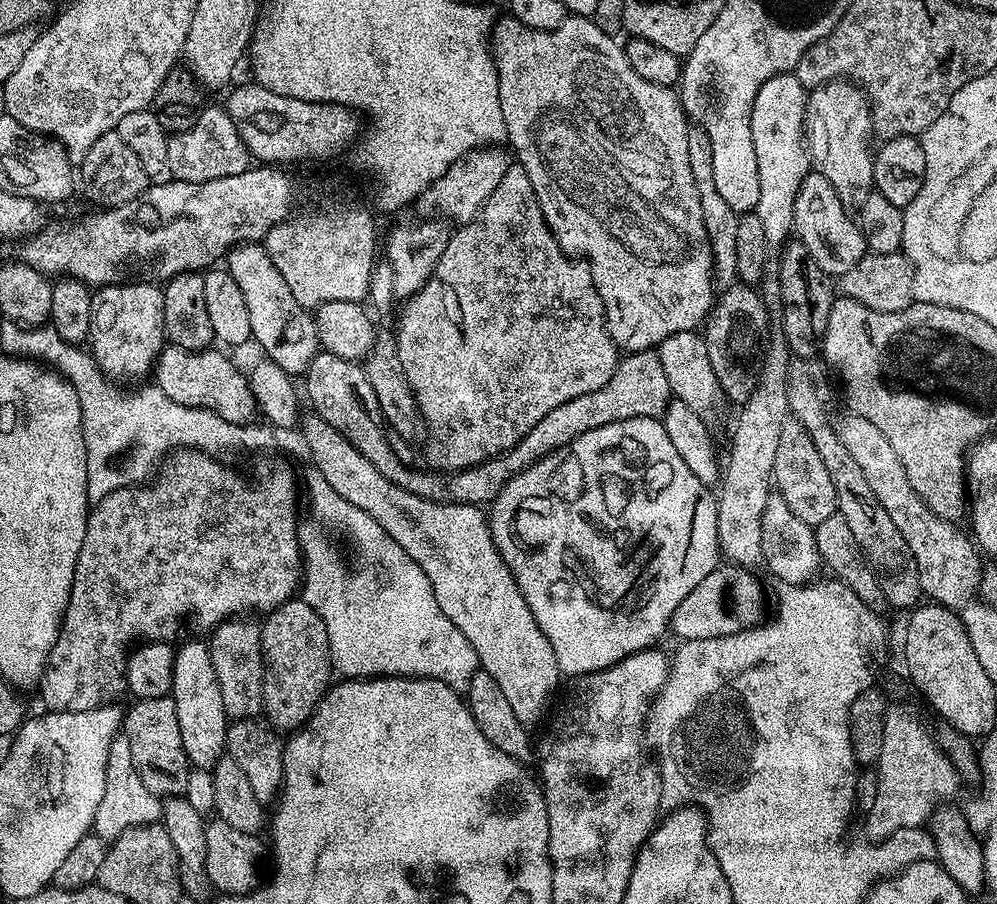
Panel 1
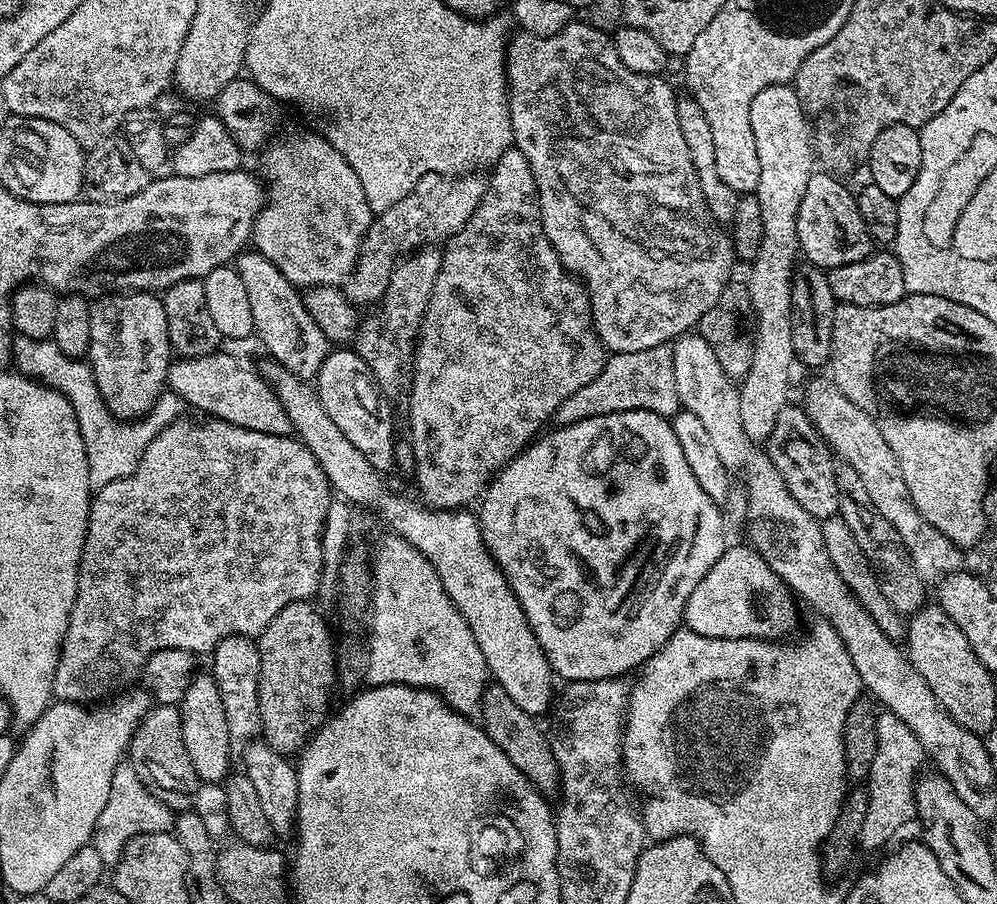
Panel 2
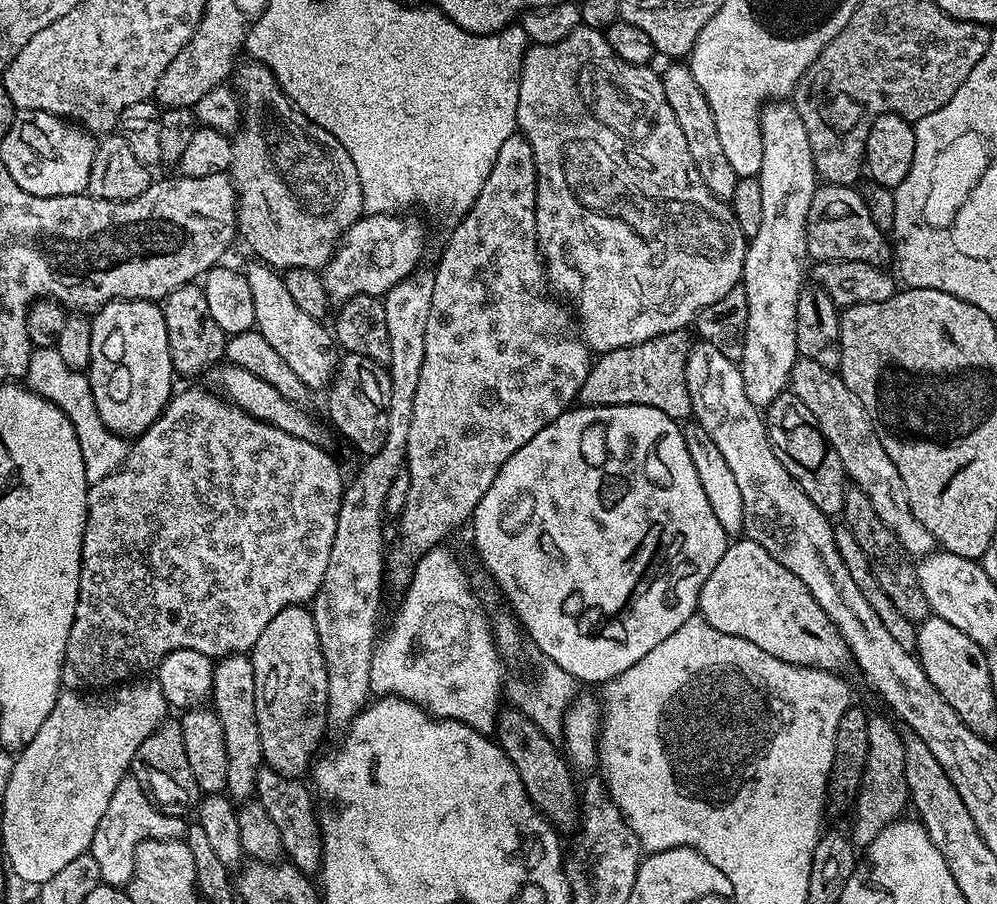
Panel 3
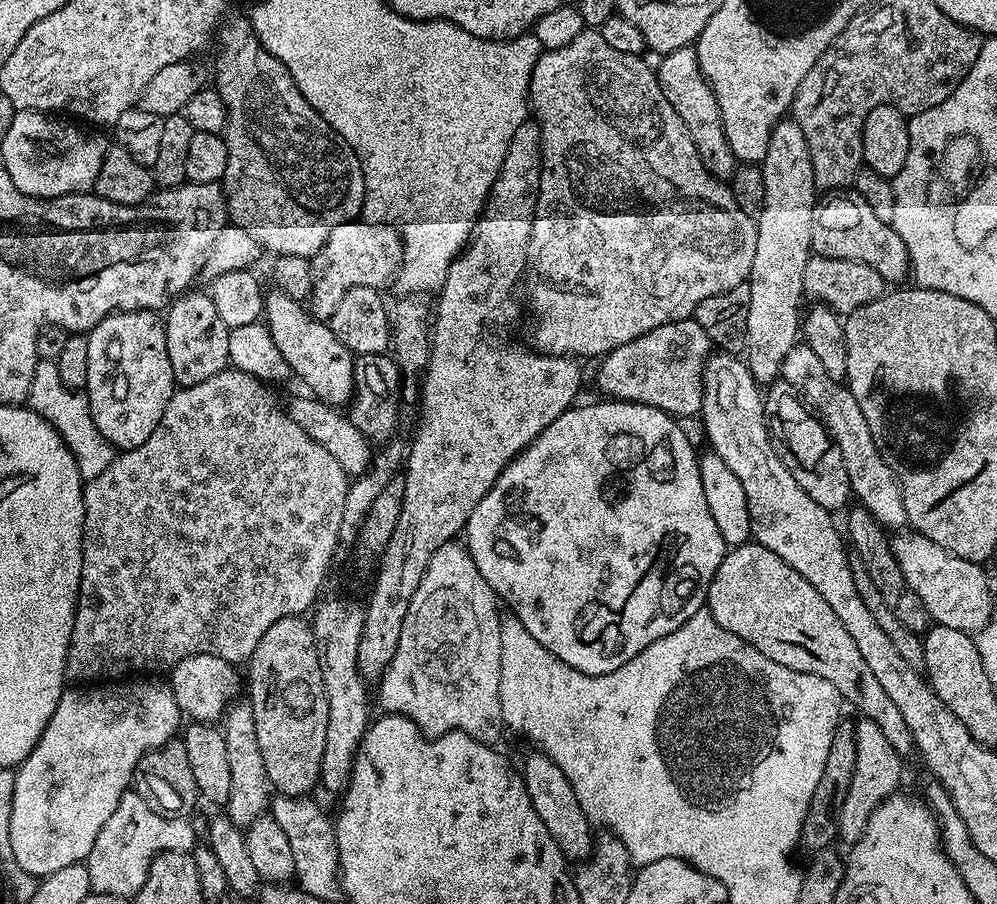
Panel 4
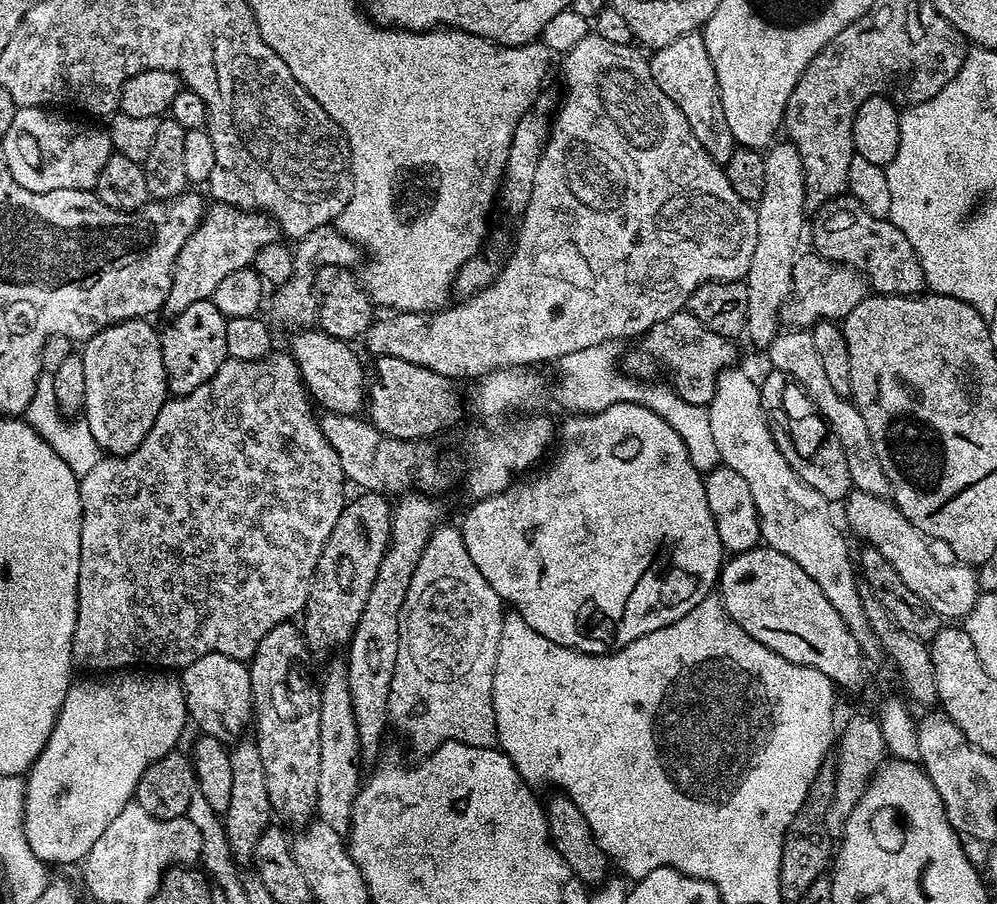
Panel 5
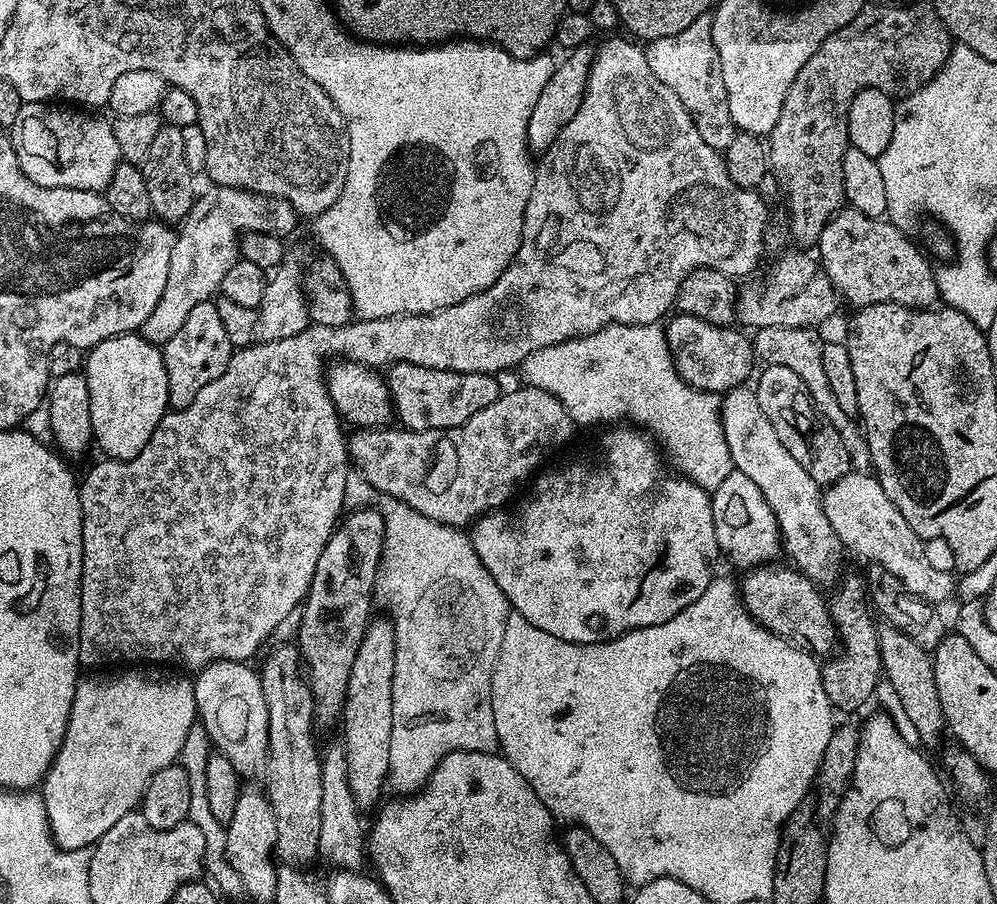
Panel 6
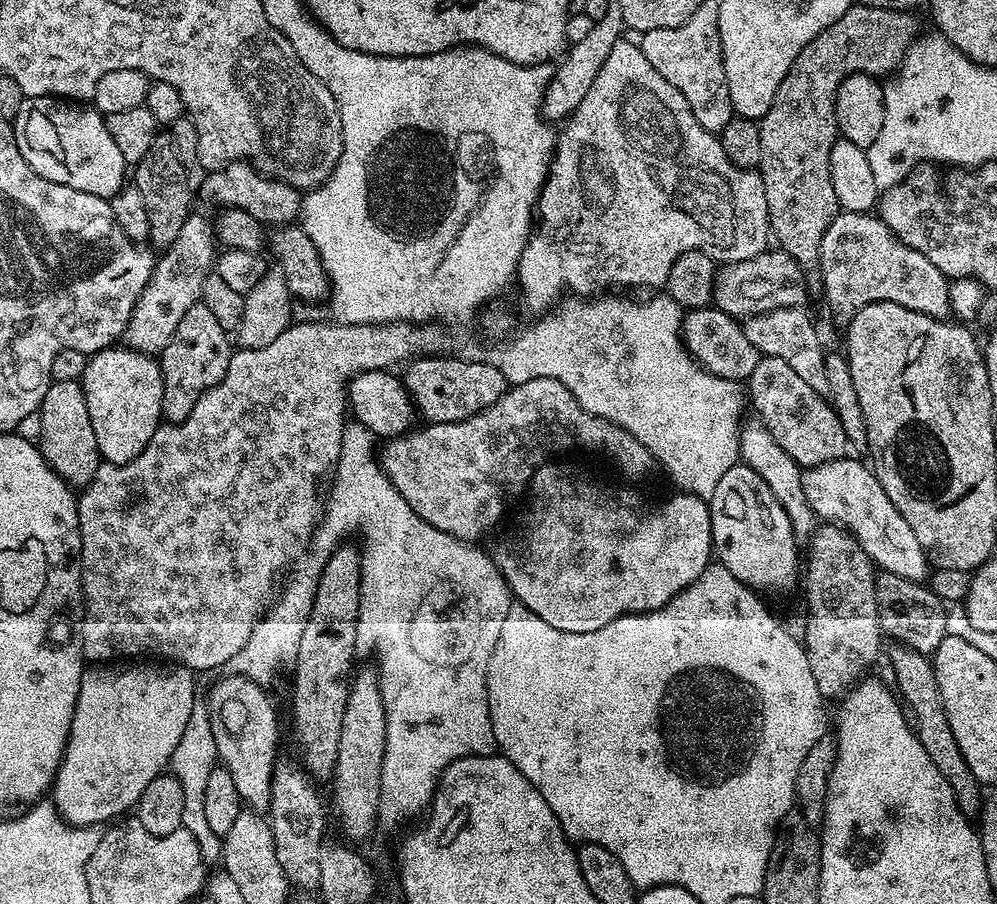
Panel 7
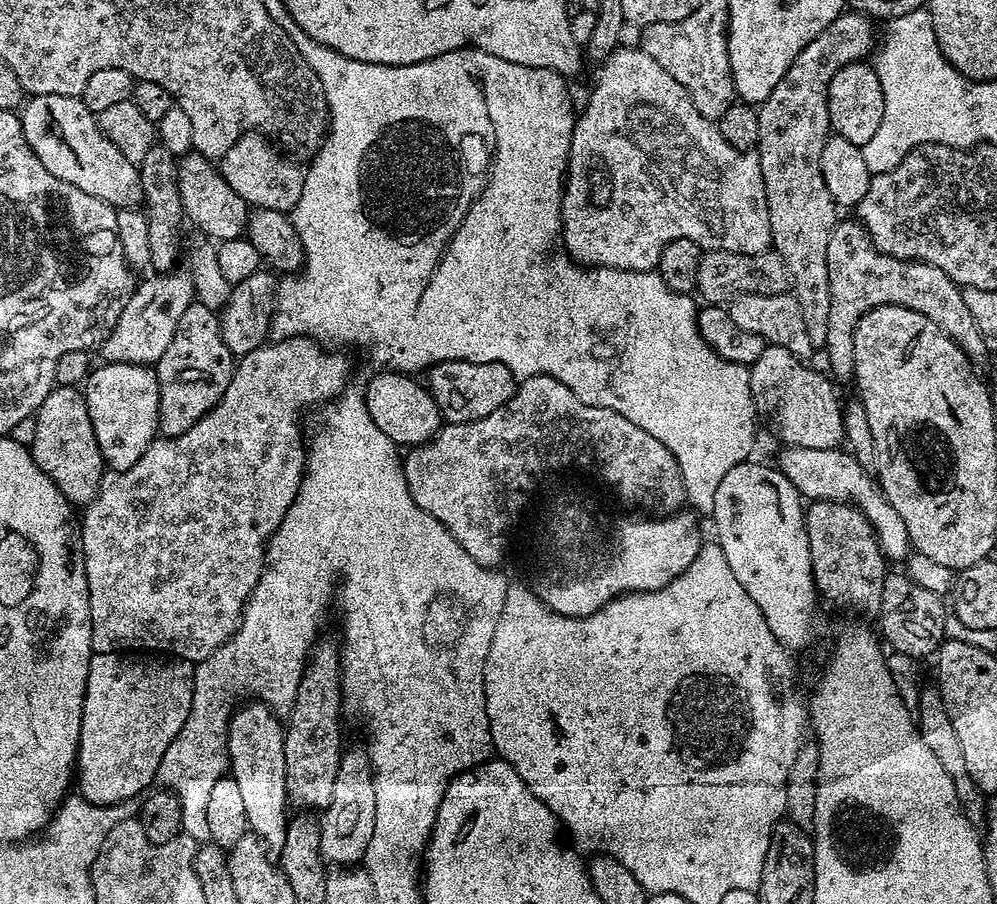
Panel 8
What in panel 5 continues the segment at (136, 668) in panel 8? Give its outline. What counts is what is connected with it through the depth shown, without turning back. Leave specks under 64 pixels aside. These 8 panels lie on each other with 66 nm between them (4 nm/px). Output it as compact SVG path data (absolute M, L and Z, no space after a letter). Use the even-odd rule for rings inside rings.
M117 670L107 674L97 675L95 678L77 679L68 687L66 698L62 702L62 710L54 722L54 730L38 758L32 763L32 767L26 773L24 780L24 840L30 846L30 850L45 864L76 864L79 865L87 856L90 846L98 842L99 836L106 834L106 826L122 814L126 805L133 803L136 795L136 787L142 778L142 774L158 758L162 758L167 752L173 751L184 732L184 727L189 727L188 707L184 697L184 688L180 685L175 675L164 670Z

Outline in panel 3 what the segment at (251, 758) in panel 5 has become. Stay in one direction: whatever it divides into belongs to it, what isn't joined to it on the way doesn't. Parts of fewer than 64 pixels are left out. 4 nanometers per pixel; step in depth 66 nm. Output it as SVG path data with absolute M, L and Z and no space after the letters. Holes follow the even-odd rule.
M233 654L215 661L210 700L222 722L222 738L226 738L227 795L236 802L251 801L256 791L256 779L264 764L262 734L258 734L258 713L254 711L254 666L251 655Z

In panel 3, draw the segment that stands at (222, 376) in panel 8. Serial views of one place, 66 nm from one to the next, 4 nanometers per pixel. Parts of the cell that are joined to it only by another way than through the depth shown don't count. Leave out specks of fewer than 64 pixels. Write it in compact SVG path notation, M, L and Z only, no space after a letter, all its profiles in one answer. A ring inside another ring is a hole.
M199 283L178 286L162 302L166 318L166 338L170 342L170 358L172 371L177 377L200 376L216 367L225 359L224 346L226 337L222 326L214 322L210 314L210 306L206 302L206 294Z

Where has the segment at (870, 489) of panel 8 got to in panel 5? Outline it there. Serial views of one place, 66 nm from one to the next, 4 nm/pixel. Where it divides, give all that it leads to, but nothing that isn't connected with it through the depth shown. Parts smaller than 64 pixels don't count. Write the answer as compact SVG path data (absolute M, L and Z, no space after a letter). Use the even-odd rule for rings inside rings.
M851 491L843 501L844 516L852 527L853 537L861 536L869 548L876 548L890 566L902 577L902 582L922 598L941 618L956 622L968 615L980 595L976 581L976 572L969 565L952 562L952 565L940 564L938 557L932 553L933 545L924 533L918 531L908 519L899 512L889 499L865 492Z

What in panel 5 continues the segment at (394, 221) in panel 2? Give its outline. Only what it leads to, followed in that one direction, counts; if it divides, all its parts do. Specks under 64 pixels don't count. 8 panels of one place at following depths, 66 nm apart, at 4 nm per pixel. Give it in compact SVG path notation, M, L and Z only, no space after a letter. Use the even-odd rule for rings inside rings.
M328 226L319 232L312 232L305 239L295 245L292 261L294 270L285 284L279 285L276 292L271 293L272 316L280 324L285 324L291 330L308 330L318 320L318 293L316 290L316 269L325 264L334 264L342 268L351 269L356 260L357 249L341 236L335 227Z

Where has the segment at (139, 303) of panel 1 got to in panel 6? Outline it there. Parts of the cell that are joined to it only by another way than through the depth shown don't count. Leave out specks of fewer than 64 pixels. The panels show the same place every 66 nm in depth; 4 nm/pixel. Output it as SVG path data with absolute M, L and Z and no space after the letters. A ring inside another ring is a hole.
M127 332L95 344L87 353L82 371L86 386L90 386L92 391L90 426L95 447L100 447L105 457L114 460L132 460L142 454L142 446L150 442L150 434L154 434L158 422L162 422L165 412L170 408L163 351L157 345L151 344L142 334Z

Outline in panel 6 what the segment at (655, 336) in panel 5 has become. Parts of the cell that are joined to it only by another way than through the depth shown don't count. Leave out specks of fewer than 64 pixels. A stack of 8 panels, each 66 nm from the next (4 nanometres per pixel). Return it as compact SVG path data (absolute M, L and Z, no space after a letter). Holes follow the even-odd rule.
M675 313L665 323L664 329L676 372L685 382L704 392L723 394L731 388L741 387L747 381L753 362L756 362L756 355L751 339L741 329L735 328L704 322L694 315Z

